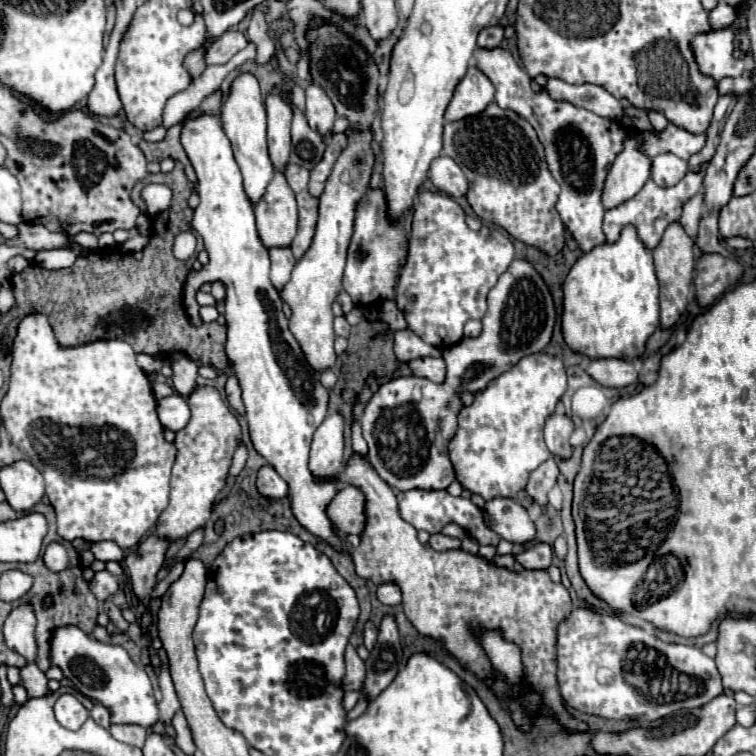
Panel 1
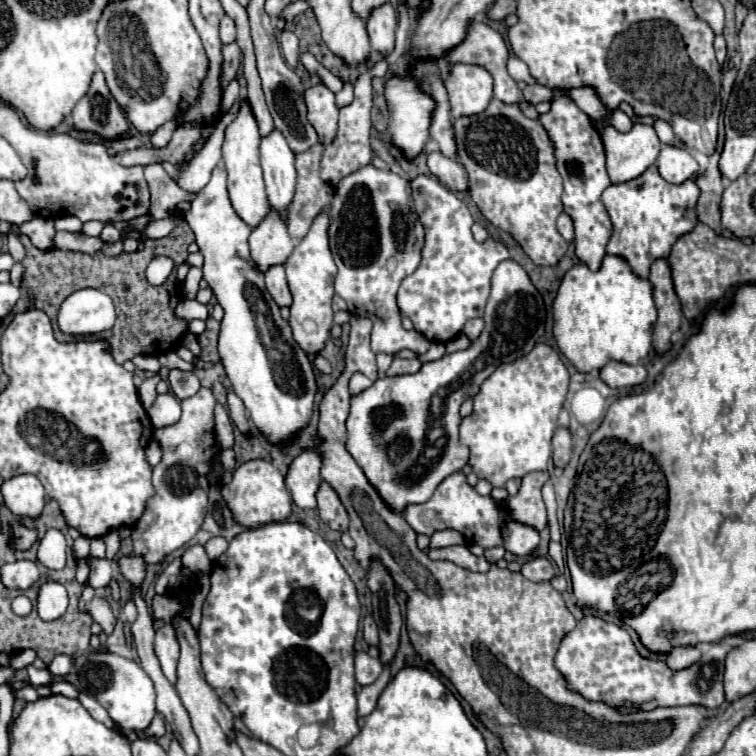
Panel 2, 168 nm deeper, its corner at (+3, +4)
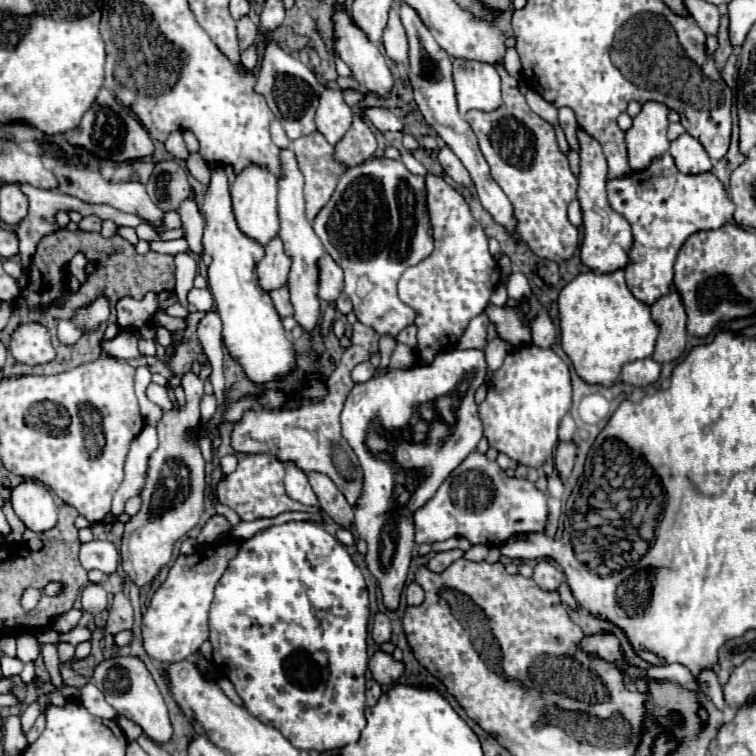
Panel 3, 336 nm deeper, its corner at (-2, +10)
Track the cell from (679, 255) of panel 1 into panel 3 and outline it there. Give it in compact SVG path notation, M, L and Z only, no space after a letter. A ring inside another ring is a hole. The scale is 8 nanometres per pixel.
M671 289L669 295L661 297L651 307L651 317L659 325L653 359L657 363L667 363L667 361L679 359L683 355L685 343L687 343L685 309L679 299L679 293L675 289Z

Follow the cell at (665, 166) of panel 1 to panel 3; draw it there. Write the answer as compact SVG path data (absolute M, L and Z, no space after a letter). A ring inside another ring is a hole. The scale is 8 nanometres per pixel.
M683 133L675 141L671 141L669 153L673 155L675 165L677 169L681 169L681 173L707 173L713 167L703 145L689 133Z

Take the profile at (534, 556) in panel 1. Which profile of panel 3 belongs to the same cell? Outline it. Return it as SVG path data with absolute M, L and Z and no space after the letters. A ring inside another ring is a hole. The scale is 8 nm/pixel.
M541 561L541 563L535 565L533 581L535 581L543 591L557 591L559 585L563 583L563 573L561 573L557 567L553 567L551 563Z

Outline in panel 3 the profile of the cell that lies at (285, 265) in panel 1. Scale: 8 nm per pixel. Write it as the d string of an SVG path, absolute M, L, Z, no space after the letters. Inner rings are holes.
M281 287L281 289L277 289L277 291L269 293L269 295L271 295L273 305L275 305L281 319L285 319L285 317L289 317L293 313L293 307L289 305L289 291L285 287Z

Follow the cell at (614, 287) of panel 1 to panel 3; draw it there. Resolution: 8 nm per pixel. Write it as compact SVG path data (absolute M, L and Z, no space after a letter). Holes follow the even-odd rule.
M593 271L579 273L571 283L567 283L559 295L559 327L561 327L561 347L573 363L575 373L587 385L611 387L619 381L621 369L625 363L645 359L653 355L657 339L657 323L651 319L651 309L637 301L625 285L623 271L599 275Z

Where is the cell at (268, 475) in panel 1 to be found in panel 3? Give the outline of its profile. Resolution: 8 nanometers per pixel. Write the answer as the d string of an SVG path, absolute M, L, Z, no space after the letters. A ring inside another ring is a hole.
M245 455L237 469L231 475L225 475L217 483L217 501L231 507L241 521L255 521L261 517L275 517L283 511L307 511L316 514L320 511L318 507L301 505L293 499L287 497L285 487L283 487L283 477L285 477L285 465L271 455Z

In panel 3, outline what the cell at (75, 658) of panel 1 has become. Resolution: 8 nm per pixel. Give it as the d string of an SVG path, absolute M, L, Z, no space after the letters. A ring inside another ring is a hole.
M121 655L105 659L97 665L97 669L93 673L93 679L95 679L93 683L105 695L107 703L121 717L127 717L133 723L137 723L149 739L153 739L155 743L167 743L171 739L173 727L171 727L171 721L169 721L167 705L163 701L163 695L161 695L159 687L155 685L153 677L151 677L151 673L143 665L143 661L139 661L137 657L121 657Z

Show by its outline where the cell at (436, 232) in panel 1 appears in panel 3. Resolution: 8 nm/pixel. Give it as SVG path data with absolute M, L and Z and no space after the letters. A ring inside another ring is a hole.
M429 173L425 179L427 179L427 207L429 207L429 217L431 217L433 237L435 237L435 249L427 259L409 267L399 279L401 301L411 305L415 311L419 311L417 321L415 321L415 325L417 325L417 359L419 359L417 363L419 365L433 363L437 353L451 351L457 345L457 341L465 333L469 321L485 311L485 307L489 305L491 293L501 279L497 261L489 253L487 235L485 235L483 227L473 219L465 199L451 185L447 185L441 177Z

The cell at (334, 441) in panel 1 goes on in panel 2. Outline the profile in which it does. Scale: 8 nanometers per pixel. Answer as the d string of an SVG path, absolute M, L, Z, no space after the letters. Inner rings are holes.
M306 449L300 453L286 475L286 487L292 493L292 499L302 509L316 507L316 493L320 487L320 469L322 469L322 455L318 449Z

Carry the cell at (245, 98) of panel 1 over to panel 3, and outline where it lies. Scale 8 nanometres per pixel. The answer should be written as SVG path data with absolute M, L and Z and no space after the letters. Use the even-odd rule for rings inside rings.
M249 165L243 169L231 187L233 213L239 229L259 245L267 245L279 235L279 215L277 215L277 179L267 169Z

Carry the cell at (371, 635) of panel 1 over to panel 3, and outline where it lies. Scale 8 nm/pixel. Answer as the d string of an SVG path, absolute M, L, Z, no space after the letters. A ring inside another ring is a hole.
M377 613L373 619L373 631L371 631L375 643L387 643L391 639L391 623L385 613Z

